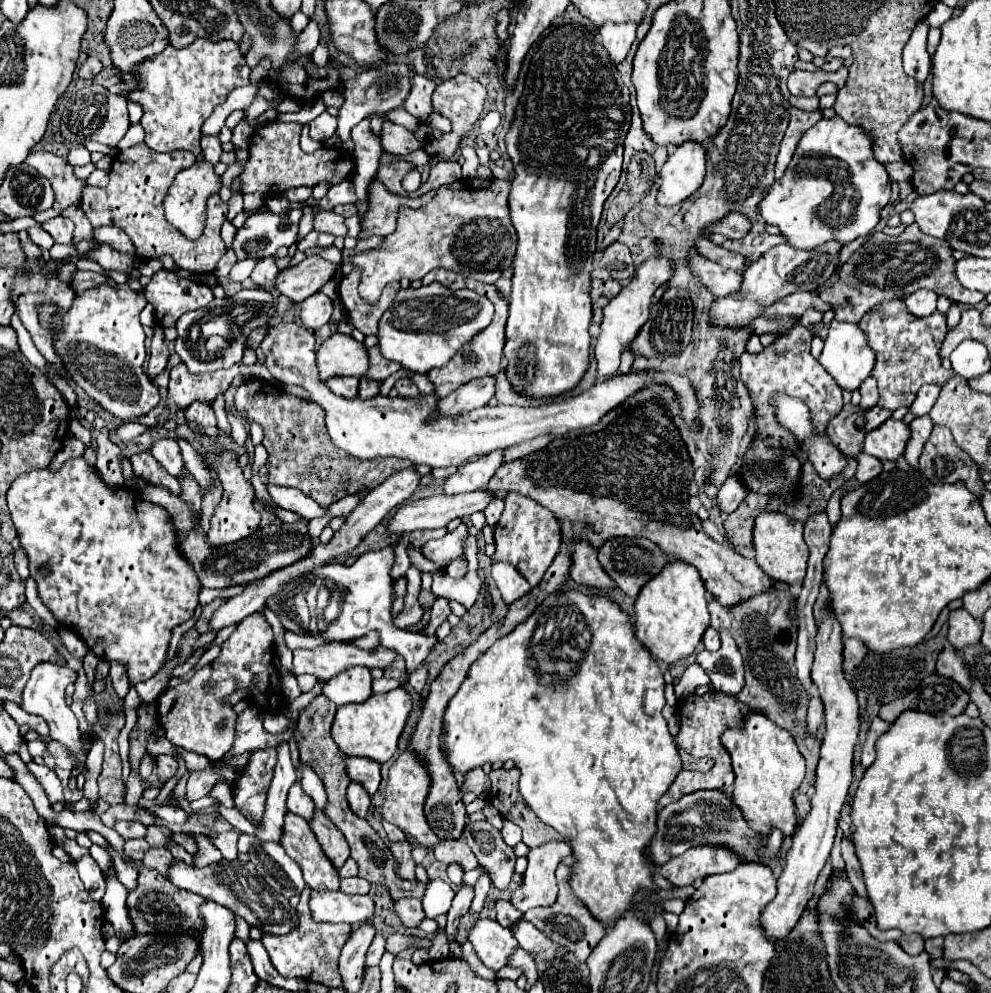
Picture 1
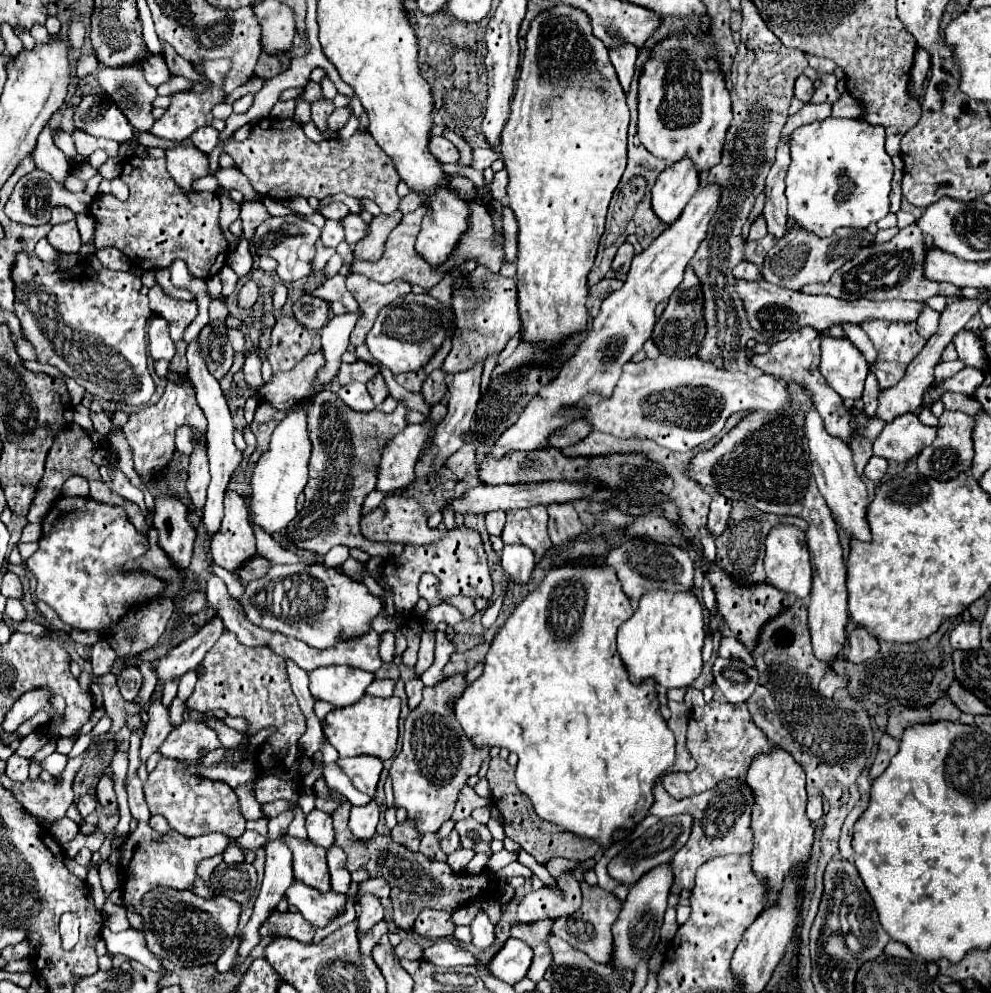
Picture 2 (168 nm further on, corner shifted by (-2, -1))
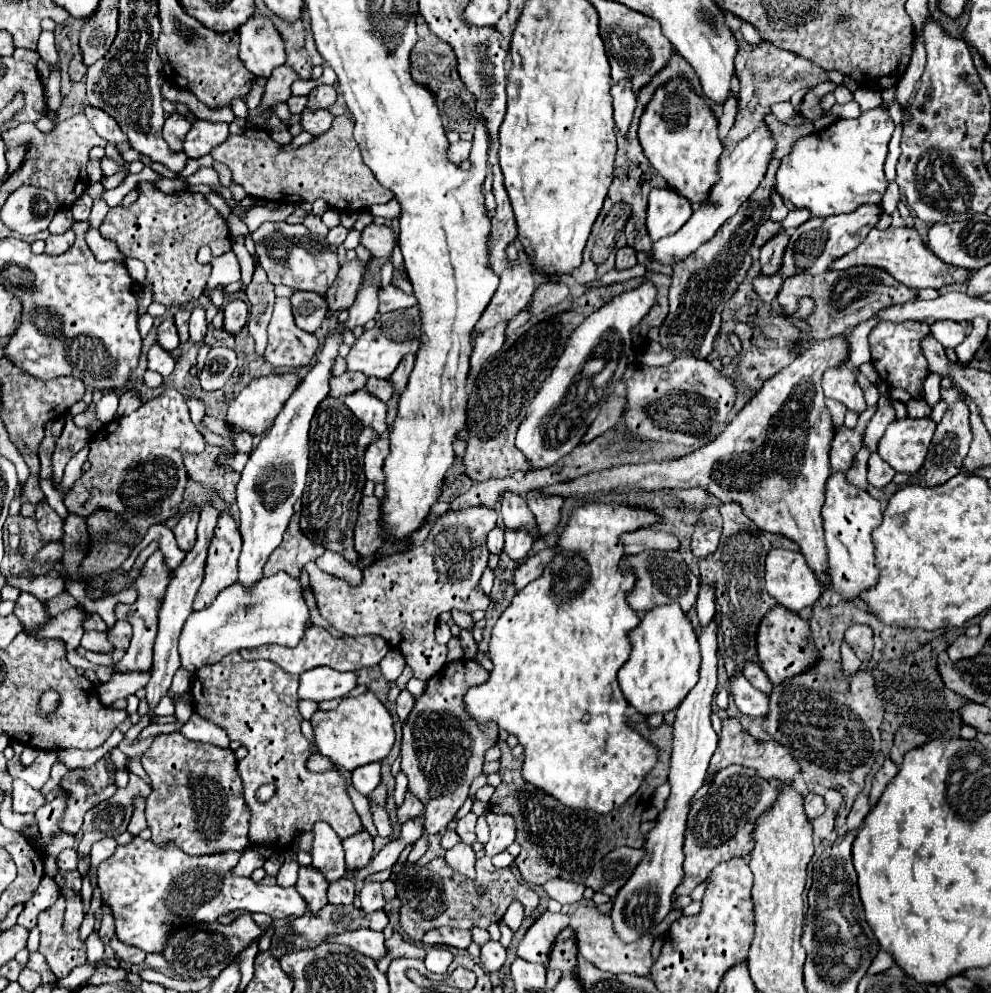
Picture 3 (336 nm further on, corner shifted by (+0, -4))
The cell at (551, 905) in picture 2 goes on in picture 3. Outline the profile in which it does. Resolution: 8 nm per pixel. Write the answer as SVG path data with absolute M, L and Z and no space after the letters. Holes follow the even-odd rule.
M549 910L543 912L527 928L527 932L517 948L517 954L529 962L545 964L547 954L551 950L551 942L563 928L569 926L569 920L571 920L571 916L563 914L563 912L549 912Z

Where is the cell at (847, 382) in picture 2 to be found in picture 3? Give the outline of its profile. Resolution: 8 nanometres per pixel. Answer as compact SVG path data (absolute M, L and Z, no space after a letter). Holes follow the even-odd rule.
M849 362L825 370L821 384L827 398L835 398L843 402L849 410L857 410L857 412L865 410L863 392L857 384L857 370L849 366Z

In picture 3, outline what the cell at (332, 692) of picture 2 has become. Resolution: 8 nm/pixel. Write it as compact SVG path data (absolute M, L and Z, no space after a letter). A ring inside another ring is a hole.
M315 668L299 676L299 698L303 700L335 700L347 696L357 686L355 672L337 672L333 668Z

